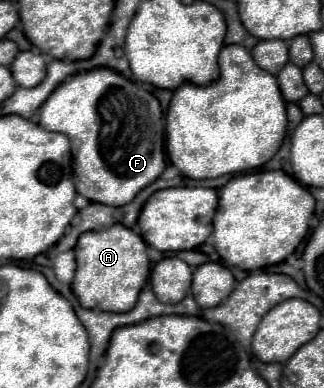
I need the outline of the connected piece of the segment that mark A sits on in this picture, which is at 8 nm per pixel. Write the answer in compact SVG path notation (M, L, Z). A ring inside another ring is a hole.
M115 223L101 231L87 231L75 245L77 271L71 283L81 307L123 313L131 311L137 303L139 291L149 277L149 257L145 241L129 227Z

